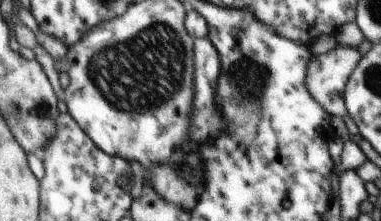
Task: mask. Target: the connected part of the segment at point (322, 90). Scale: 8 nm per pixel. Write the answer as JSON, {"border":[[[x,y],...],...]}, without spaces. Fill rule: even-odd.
{"border":[[[340,45],[327,53],[309,58],[304,84],[314,102],[326,114],[346,119],[343,92],[349,74],[358,61],[356,49]]]}

